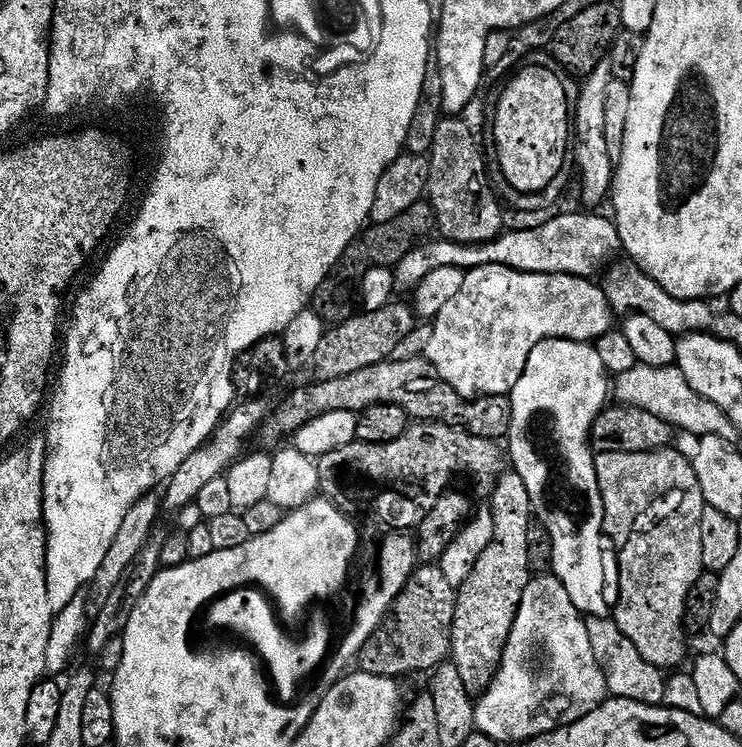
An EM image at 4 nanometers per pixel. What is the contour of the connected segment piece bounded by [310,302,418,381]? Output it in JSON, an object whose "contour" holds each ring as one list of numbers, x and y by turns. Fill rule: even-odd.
{"contour":[[393,302,382,310,373,312,361,311,346,322,333,324,327,329,314,354,310,365,317,381,343,378,346,374,357,373,375,363,389,361,397,355,396,352,404,344,404,339,415,330,418,317,411,303]]}

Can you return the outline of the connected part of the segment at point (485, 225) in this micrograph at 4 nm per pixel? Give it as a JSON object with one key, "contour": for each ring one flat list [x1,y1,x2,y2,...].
{"contour":[[441,118,428,156,430,178,427,199,436,213,435,227,446,240,460,244,484,244,505,231,501,197,488,180,487,162,477,133,464,118]]}

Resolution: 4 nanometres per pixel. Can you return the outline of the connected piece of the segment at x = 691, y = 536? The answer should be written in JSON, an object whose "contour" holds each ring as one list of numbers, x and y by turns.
{"contour":[[678,522,671,528,668,524,656,524,649,532,643,530,637,531,631,536,626,543,619,549,620,552,620,597,614,600,614,619,618,630,622,630,622,634,626,634,626,638,630,638,630,642,634,642,634,647,638,649,638,654,642,654,642,658,646,658,646,662,650,662,654,666,658,666,662,670,676,670,680,663,688,656,688,636,686,631,685,617,688,614,687,600,692,592,697,591,700,576,705,575,704,563,702,562,702,530,699,523,692,522,689,528,685,524]]}

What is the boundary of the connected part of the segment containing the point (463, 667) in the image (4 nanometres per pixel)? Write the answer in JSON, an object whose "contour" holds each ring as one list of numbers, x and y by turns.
{"contour":[[505,471,492,491,490,507,494,514,494,538,482,558,478,558,478,566,470,570,470,578,459,585,452,627,450,660,458,666,462,682,466,682,466,690,473,698,487,691,498,674,522,594,530,579,526,534,534,523,534,515,530,493,519,473]]}

